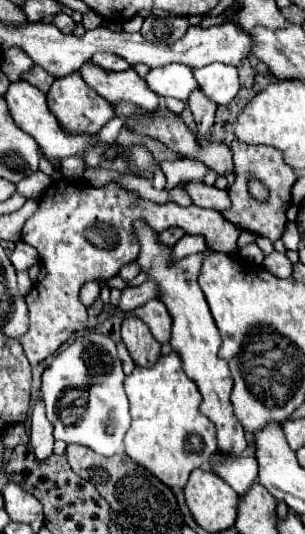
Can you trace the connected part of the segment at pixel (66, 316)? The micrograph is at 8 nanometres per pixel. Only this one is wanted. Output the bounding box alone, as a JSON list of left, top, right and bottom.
[20,179,240,365]

